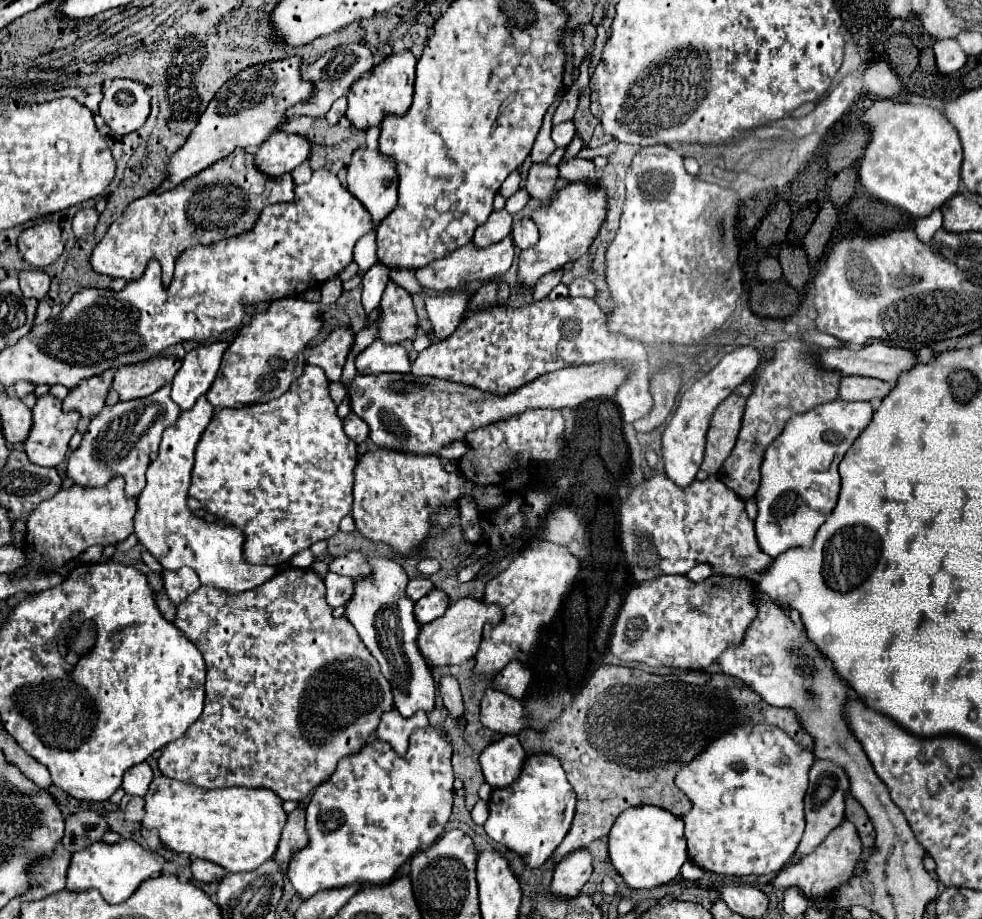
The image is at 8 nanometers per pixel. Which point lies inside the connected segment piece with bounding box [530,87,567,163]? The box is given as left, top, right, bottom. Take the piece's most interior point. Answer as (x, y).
(543, 147)

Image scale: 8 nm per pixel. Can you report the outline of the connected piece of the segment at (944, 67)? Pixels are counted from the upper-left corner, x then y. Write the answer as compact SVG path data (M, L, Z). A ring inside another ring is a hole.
M956 39L936 41L934 43L934 55L936 55L938 69L942 73L954 73L954 71L958 71L964 65L964 61L966 61L966 55L960 49L960 45L956 43Z

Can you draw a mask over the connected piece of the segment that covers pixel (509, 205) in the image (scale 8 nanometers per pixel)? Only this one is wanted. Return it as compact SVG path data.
M520 189L518 193L514 193L514 195L506 201L506 211L510 211L510 213L518 213L528 201L530 201L528 191L526 191L526 189Z

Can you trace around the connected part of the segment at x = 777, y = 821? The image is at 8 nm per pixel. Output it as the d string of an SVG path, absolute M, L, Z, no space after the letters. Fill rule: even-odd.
M742 723L718 735L708 743L692 763L686 763L674 783L692 803L688 815L682 817L686 829L690 861L704 871L720 875L764 875L778 871L794 853L804 833L804 795L808 789L808 771L816 761L810 749L800 747L788 733L772 725Z

